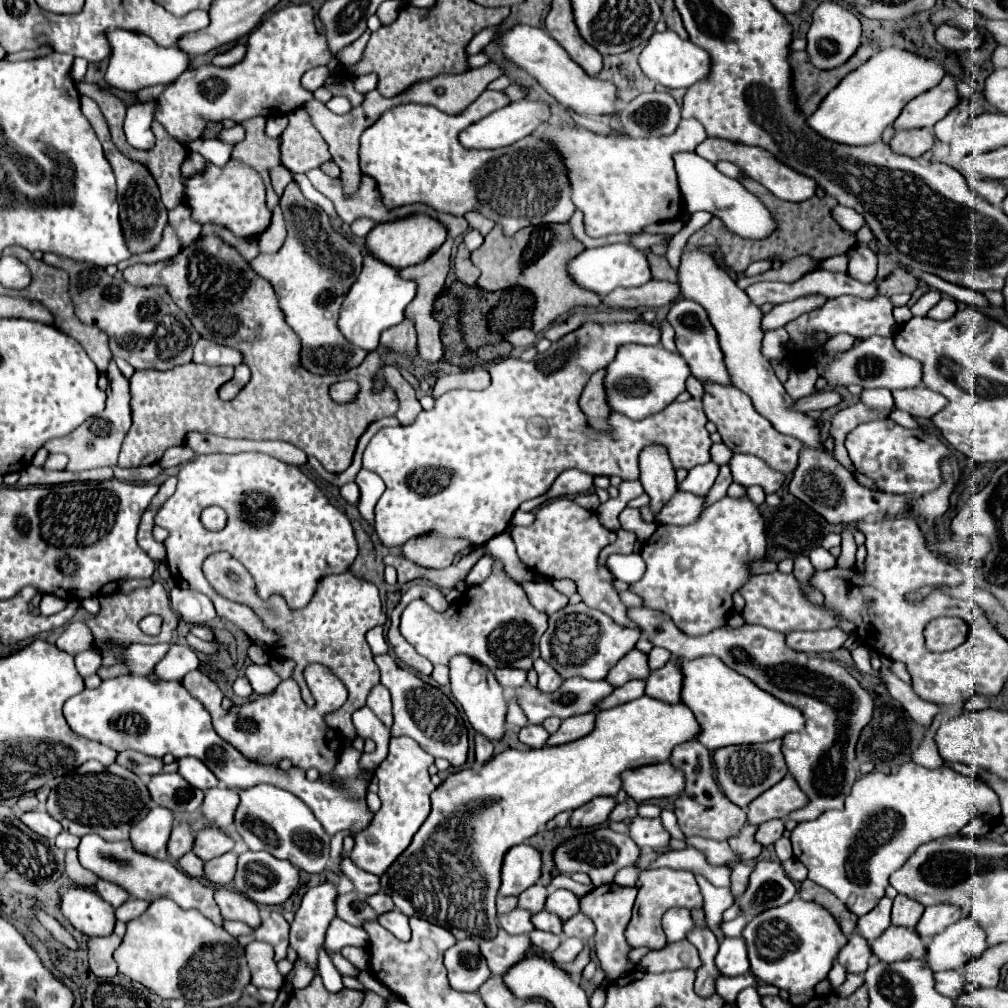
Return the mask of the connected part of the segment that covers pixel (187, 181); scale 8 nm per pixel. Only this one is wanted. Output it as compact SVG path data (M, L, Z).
M230 158L226 166L214 166L206 160L204 172L194 176L182 176L184 184L184 202L190 208L190 216L198 224L218 224L228 228L238 238L260 236L272 220L272 212L266 206L266 190L260 174L248 164L240 164L240 160Z

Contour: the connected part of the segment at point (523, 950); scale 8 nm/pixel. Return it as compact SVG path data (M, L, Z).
M501 928L498 930L498 936L490 940L480 940L480 950L482 956L488 962L488 968L496 976L504 976L512 964L518 964L530 950L534 948L532 940L528 940L526 934L520 936L510 936Z

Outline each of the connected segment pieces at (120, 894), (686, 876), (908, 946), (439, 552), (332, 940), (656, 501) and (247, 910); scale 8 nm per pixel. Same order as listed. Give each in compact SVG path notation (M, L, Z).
M98 880L98 882L96 882L96 892L98 892L112 908L122 906L122 904L130 898L130 894L124 892L124 888L120 888L118 884L106 882L106 880Z
M656 868L656 870L644 870L638 876L640 888L634 904L632 920L626 928L626 938L632 948L649 947L656 949L666 944L666 936L660 926L662 914L672 906L684 906L684 908L698 908L702 906L702 894L694 880L694 874L688 870L674 870L674 868Z
M890 926L880 938L876 938L870 944L870 948L876 960L884 960L886 964L892 964L896 960L924 958L926 952L924 942L914 932L914 928L894 928L894 926Z
M435 532L428 536L410 539L402 546L402 551L408 560L428 566L428 568L446 568L453 563L456 553L469 547L464 539L446 539Z
M334 918L324 940L324 948L330 952L340 952L344 946L368 948L368 934L364 928L356 928L340 918Z
M648 444L640 452L640 482L650 496L652 512L662 508L676 494L676 474L668 450L662 444Z
M218 890L214 894L216 898L216 904L220 906L220 912L226 920L238 920L238 922L244 922L248 924L252 930L260 928L260 912L258 912L258 906L244 898L240 892L234 892L234 890Z

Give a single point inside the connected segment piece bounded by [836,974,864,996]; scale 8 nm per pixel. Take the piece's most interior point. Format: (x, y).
(853, 981)

